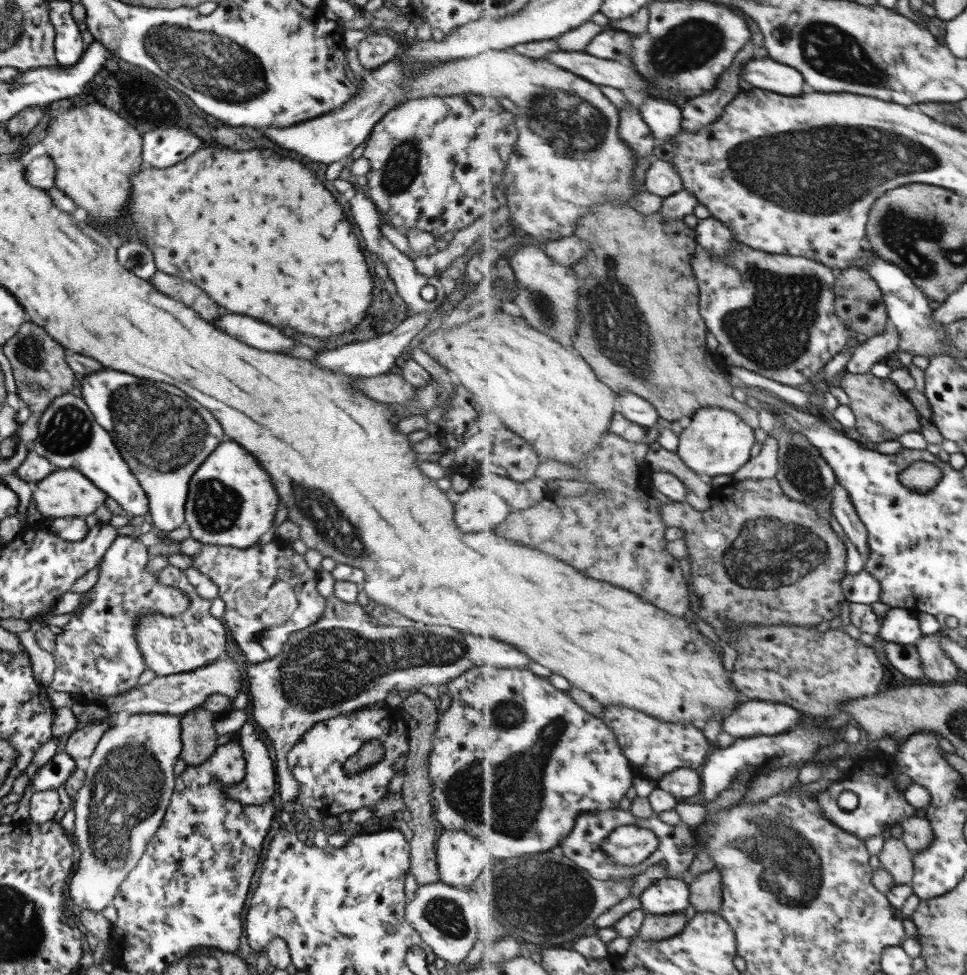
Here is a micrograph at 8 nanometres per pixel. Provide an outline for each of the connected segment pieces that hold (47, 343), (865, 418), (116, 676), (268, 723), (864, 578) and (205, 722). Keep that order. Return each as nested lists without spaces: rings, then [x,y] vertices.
[[[27,319],[18,326],[17,332],[2,344],[1,350],[10,364],[16,393],[31,410],[31,415],[22,423],[17,436],[21,442],[34,442],[37,437],[40,412],[43,412],[53,398],[61,396],[71,389],[75,374],[65,362],[66,350],[57,344],[43,327]]]
[[[872,372],[867,374],[846,373],[839,386],[848,394],[850,407],[856,416],[855,429],[859,435],[871,442],[897,441],[909,432],[921,430],[921,417],[901,390],[889,377],[878,377]]]
[[[117,535],[114,538],[98,563],[100,573],[96,584],[86,591],[87,594],[80,601],[79,610],[71,615],[65,625],[55,630],[53,653],[51,653],[55,668],[48,688],[55,692],[71,694],[81,703],[103,707],[105,698],[118,697],[119,694],[125,694],[138,686],[138,678],[146,670],[143,654],[139,653],[139,647],[135,641],[135,630],[137,629],[134,626],[138,624],[138,618],[145,613],[163,613],[167,616],[181,614],[189,604],[182,590],[174,586],[158,584],[156,574],[142,572],[148,558],[147,548],[137,537]]]
[[[327,597],[324,602],[322,616],[303,630],[291,634],[275,658],[243,668],[243,689],[248,696],[251,718],[261,728],[265,738],[269,738],[269,742],[273,744],[280,801],[292,809],[294,809],[299,788],[297,781],[287,769],[285,755],[302,737],[302,734],[317,722],[384,701],[387,694],[392,691],[417,689],[423,684],[431,684],[434,687],[444,685],[447,681],[467,672],[469,668],[493,666],[526,669],[532,661],[529,656],[525,656],[525,653],[496,638],[481,638],[462,634],[446,626],[427,626],[423,623],[414,623],[409,627],[379,625],[357,602],[346,603],[335,597]]]
[[[861,570],[854,575],[846,575],[842,580],[842,591],[849,603],[875,604],[882,597],[882,586],[878,578]]]
[[[204,707],[180,716],[180,758],[185,767],[201,764],[218,747],[213,719],[214,715]]]

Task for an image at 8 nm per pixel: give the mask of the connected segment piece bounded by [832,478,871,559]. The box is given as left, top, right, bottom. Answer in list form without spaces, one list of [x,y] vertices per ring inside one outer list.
[[[839,478],[832,488],[832,495],[834,498],[832,514],[842,525],[842,530],[855,545],[862,558],[866,559],[871,552],[868,541],[868,528],[861,520],[849,491],[839,482]]]

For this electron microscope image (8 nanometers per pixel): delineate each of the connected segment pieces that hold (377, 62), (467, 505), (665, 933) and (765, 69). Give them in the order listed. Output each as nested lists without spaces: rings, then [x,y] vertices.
[[[377,29],[370,30],[355,49],[359,64],[369,72],[392,60],[399,51],[397,43]]]
[[[470,486],[458,494],[452,517],[461,532],[496,531],[511,511],[498,491]]]
[[[649,914],[637,937],[660,941],[681,934],[688,925],[687,914]]]
[[[770,56],[751,59],[740,74],[742,82],[752,88],[763,88],[787,96],[805,95],[805,77],[792,66],[777,62]]]

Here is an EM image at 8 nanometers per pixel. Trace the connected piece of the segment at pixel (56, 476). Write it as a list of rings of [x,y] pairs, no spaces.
[[[55,468],[43,480],[36,483],[37,489],[33,491],[31,500],[35,502],[35,509],[41,516],[47,520],[52,518],[65,518],[65,517],[87,517],[95,512],[106,498],[106,494],[97,488],[88,478],[85,478],[80,472],[73,469],[59,469]]]

